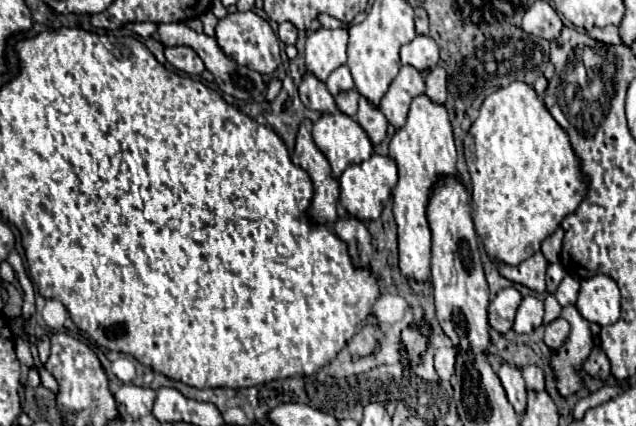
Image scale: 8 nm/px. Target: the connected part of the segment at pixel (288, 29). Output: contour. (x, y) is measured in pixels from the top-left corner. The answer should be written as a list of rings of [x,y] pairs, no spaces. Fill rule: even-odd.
[[[285,21],[285,23],[279,25],[277,35],[279,35],[279,39],[281,39],[285,45],[293,45],[293,43],[297,41],[297,27],[295,27],[293,23]]]

